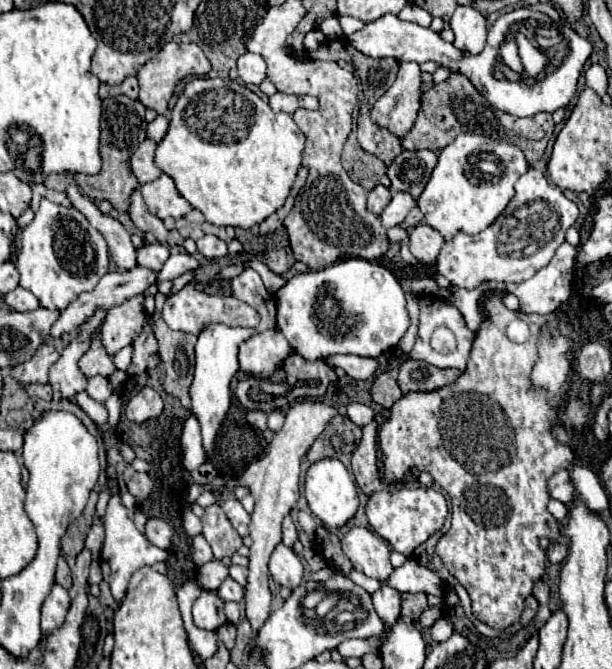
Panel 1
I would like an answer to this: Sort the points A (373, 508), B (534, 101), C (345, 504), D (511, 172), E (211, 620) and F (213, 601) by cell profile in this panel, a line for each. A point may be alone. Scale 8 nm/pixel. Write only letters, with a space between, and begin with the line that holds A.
A
B
C
D
E F

